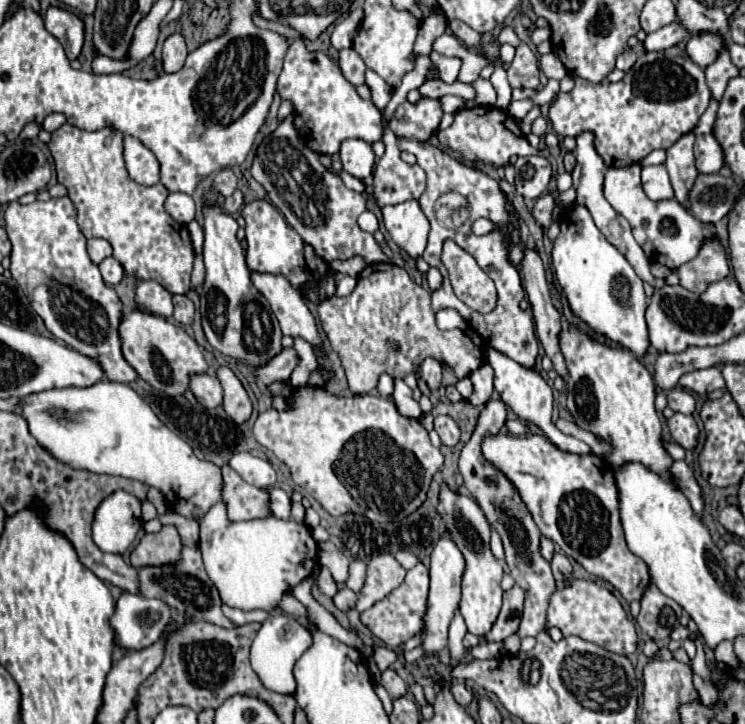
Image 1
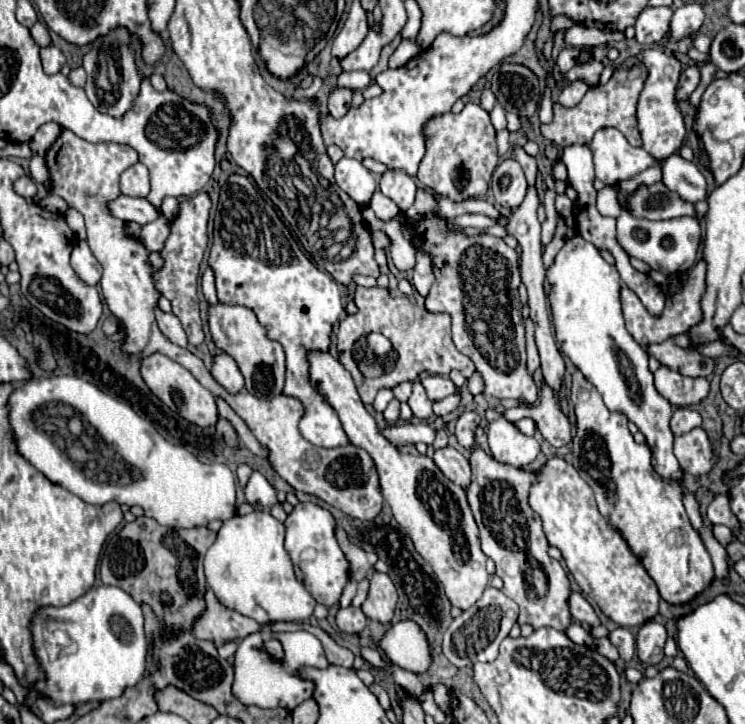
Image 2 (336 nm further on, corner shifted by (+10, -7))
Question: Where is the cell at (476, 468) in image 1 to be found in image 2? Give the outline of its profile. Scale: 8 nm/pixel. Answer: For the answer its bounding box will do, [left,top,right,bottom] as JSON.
[455,412,571,632]

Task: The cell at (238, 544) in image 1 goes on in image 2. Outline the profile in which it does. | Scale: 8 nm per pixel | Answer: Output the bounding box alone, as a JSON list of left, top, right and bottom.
[205,510,315,622]

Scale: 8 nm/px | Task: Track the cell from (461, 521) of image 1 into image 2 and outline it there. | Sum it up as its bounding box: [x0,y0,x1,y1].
[309,352,489,610]

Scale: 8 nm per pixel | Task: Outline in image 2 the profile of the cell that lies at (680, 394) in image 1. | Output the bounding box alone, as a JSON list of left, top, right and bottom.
[671,408,701,436]

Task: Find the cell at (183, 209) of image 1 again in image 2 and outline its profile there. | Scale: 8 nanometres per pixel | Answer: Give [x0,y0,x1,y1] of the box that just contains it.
[107,196,159,224]

